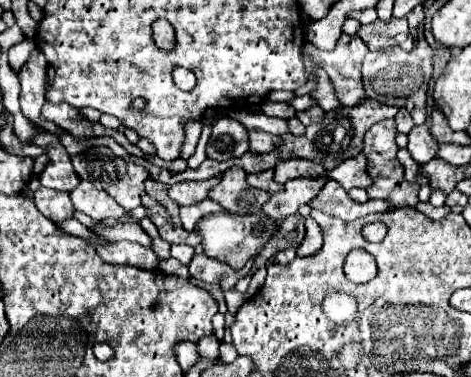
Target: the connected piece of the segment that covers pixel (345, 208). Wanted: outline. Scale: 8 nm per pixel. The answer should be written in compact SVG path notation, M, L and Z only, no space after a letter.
M326 181L322 191L310 201L310 207L318 209L318 211L326 211L328 215L334 215L334 217L350 223L350 221L354 221L358 217L366 217L370 213L386 213L390 209L390 203L386 203L384 199L356 203L348 197L348 193L338 183Z

